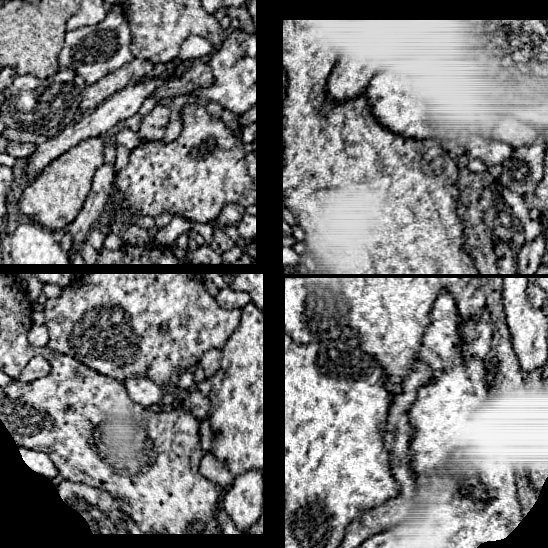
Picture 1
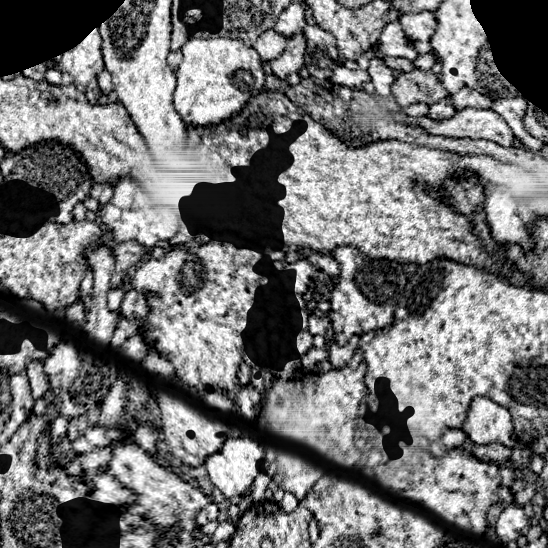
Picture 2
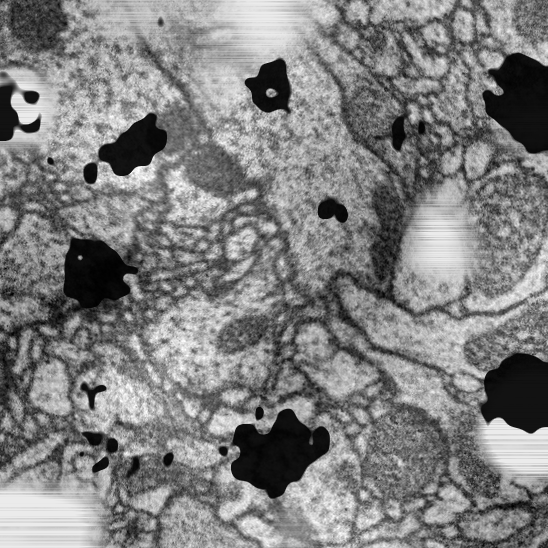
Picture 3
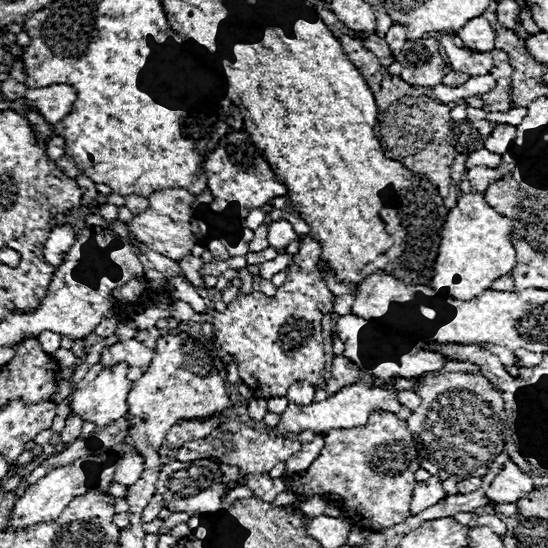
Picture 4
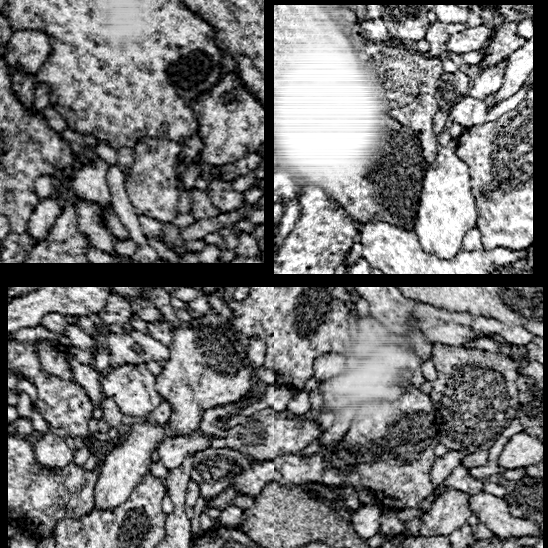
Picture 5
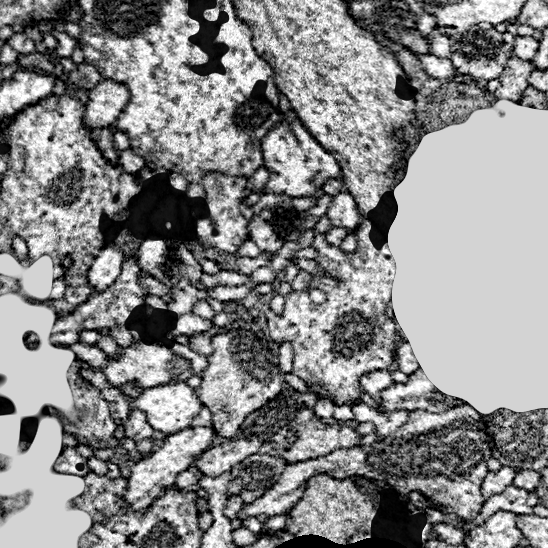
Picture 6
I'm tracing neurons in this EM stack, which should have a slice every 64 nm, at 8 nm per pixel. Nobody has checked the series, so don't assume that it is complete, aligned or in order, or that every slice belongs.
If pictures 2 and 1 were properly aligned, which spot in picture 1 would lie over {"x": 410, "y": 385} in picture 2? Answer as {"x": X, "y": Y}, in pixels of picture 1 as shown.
{"x": 244, "y": 395}

